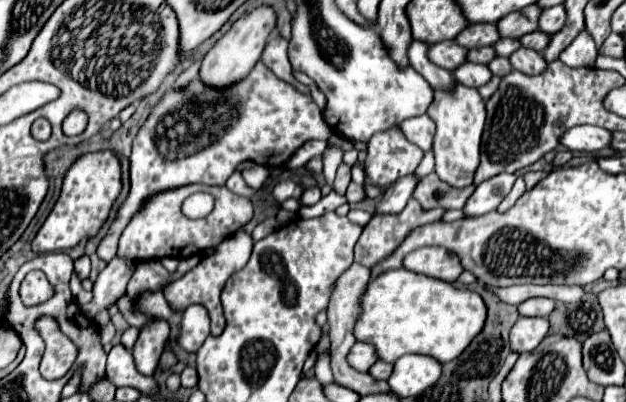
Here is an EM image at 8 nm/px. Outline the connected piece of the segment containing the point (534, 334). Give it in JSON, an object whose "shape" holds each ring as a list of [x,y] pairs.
{"shape":[[[520,317],[510,331],[510,349],[514,353],[534,351],[548,333],[546,317]]]}

